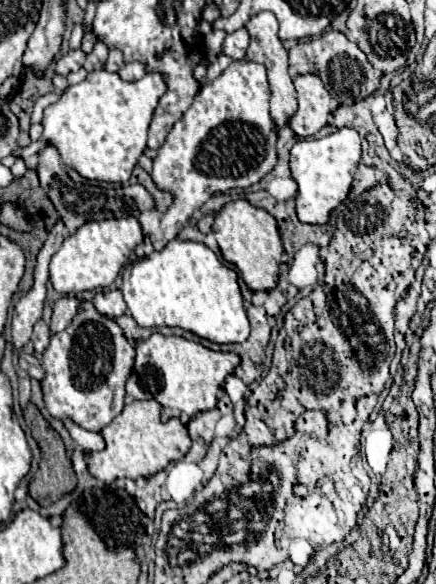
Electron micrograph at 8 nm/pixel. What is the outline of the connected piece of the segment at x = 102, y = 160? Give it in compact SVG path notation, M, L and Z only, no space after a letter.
M107 70L89 72L83 82L67 86L61 98L45 108L45 130L41 140L31 144L35 150L33 154L37 154L45 142L53 142L63 164L75 168L81 176L99 182L126 184L145 150L153 110L165 90L167 82L161 72L147 72L135 82L127 82L119 74Z

